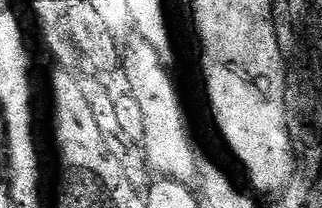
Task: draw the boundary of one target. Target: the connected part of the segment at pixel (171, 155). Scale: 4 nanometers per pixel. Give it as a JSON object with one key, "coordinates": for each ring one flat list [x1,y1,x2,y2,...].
{"coordinates":[[133,38,129,47,122,51,122,76,128,82,127,90,138,101,143,114,144,137,142,146,147,166,157,172,157,176,173,179,187,185,196,182,196,155,190,151,190,143,186,139,186,127,182,123,182,111,178,103,178,95,174,91,171,79,164,69,162,56,146,41]]}

